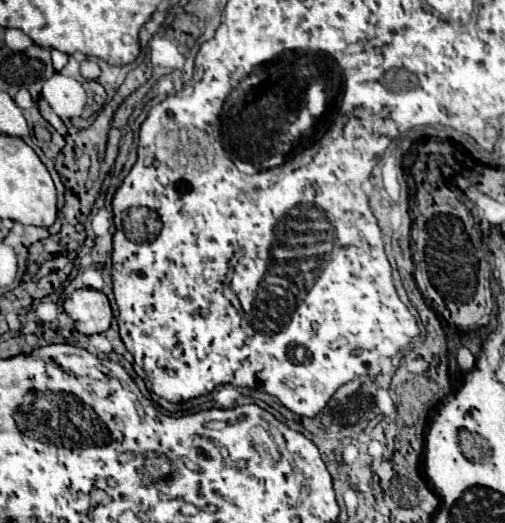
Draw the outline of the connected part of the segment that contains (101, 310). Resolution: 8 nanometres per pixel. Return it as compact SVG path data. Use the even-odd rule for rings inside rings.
M93 288L75 290L65 300L65 312L75 322L77 332L81 332L85 336L105 332L113 318L107 296Z

